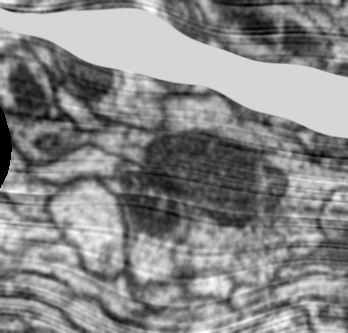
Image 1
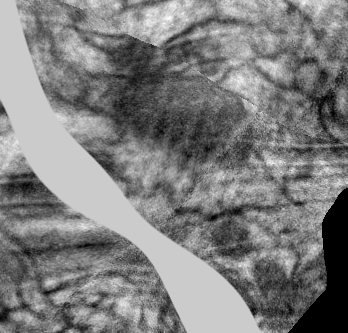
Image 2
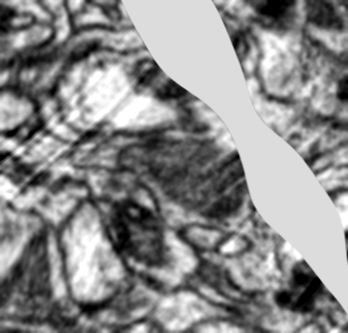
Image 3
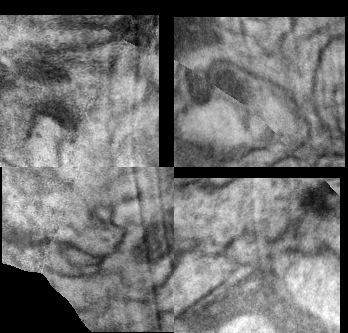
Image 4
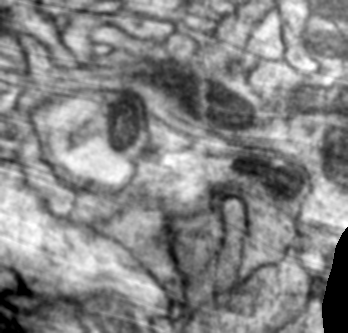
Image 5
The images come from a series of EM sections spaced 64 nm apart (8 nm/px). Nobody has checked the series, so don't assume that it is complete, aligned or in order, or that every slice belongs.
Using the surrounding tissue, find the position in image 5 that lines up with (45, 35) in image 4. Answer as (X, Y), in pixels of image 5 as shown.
(257, 133)

